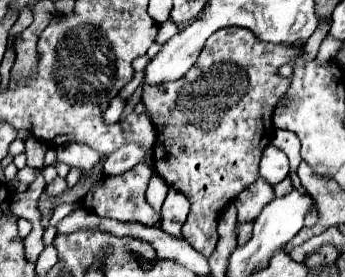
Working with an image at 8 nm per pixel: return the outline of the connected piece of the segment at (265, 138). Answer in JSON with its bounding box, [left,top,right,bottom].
[143,27,293,257]

